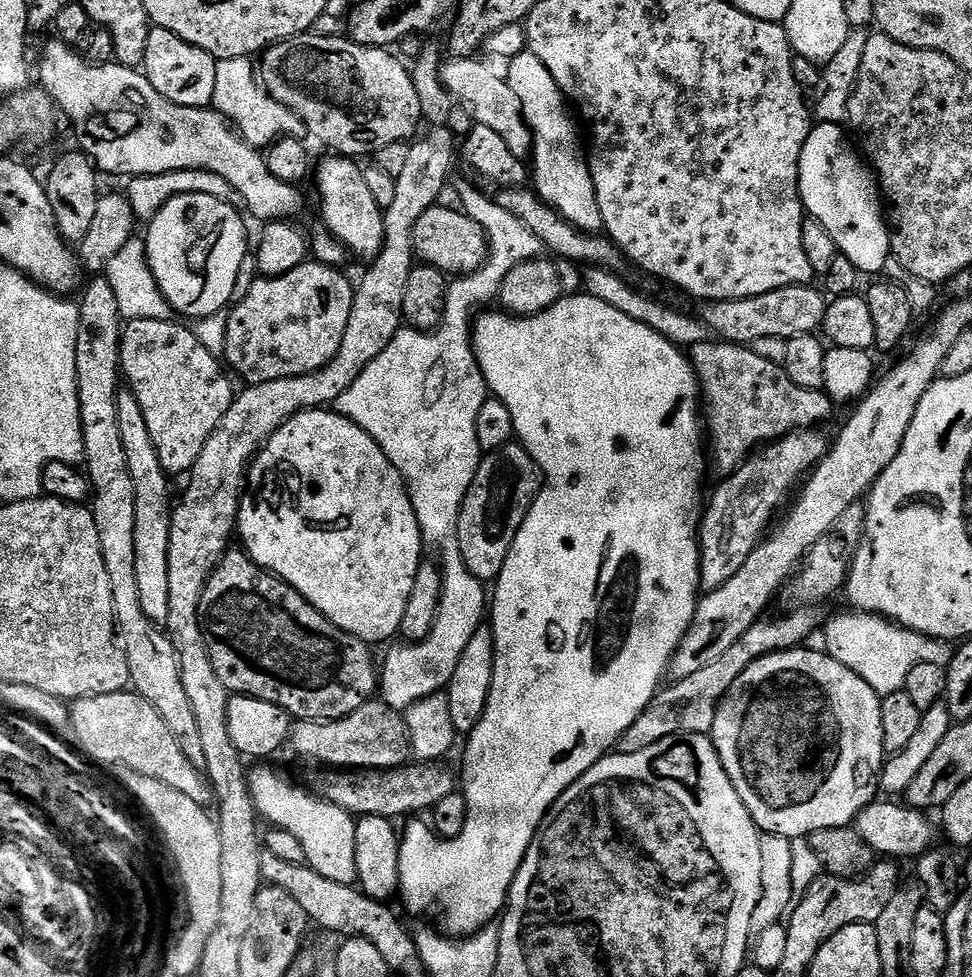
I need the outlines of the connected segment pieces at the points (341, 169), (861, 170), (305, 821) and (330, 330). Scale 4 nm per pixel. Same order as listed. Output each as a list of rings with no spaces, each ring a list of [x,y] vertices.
[[[339,154],[329,155],[329,160],[320,164],[316,184],[320,187],[320,208],[324,211],[323,227],[339,240],[349,253],[361,256],[365,262],[375,260],[384,241],[384,213],[374,202],[370,186],[366,186],[364,168],[355,159]]]
[[[817,123],[806,138],[806,146],[802,146],[800,155],[800,197],[805,213],[818,221],[826,234],[830,234],[830,238],[834,238],[837,253],[848,258],[857,272],[883,273],[886,258],[892,255],[892,237],[886,219],[886,208],[882,203],[882,193],[875,172],[854,147],[849,133],[841,125]]]
[[[256,768],[248,772],[248,792],[252,796],[252,802],[256,807],[257,817],[261,821],[269,820],[267,823],[273,828],[280,828],[283,832],[294,834],[298,842],[302,842],[302,850],[306,850],[306,863],[322,878],[330,878],[333,882],[343,884],[356,884],[356,863],[354,862],[354,830],[356,820],[338,806],[334,806],[323,795],[311,796],[304,788],[295,788],[286,777],[272,768]]]
[[[305,262],[302,266],[298,266],[294,270],[290,270],[290,274],[282,274],[281,276],[265,276],[258,278],[250,286],[250,290],[246,290],[231,305],[230,311],[226,316],[226,332],[224,334],[224,350],[223,359],[228,359],[227,367],[233,373],[244,379],[245,385],[261,384],[262,382],[274,382],[274,378],[294,378],[295,376],[305,376],[311,372],[317,372],[319,368],[324,368],[334,358],[334,354],[338,354],[338,346],[342,346],[342,334],[346,334],[346,322],[350,322],[350,310],[352,309],[352,293],[354,291],[353,281],[348,281],[346,277],[340,273],[339,267],[331,264],[321,264],[319,262]]]

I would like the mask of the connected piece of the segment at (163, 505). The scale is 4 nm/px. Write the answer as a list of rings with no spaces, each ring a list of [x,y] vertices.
[[[127,390],[116,393],[118,402],[118,430],[122,433],[122,450],[126,450],[126,466],[130,470],[130,482],[134,482],[134,574],[138,578],[138,602],[142,606],[142,614],[158,625],[163,625],[170,610],[170,588],[168,586],[168,551],[170,550],[170,534],[172,533],[172,513],[174,496],[168,489],[170,477],[164,471],[160,455],[150,438],[150,430],[146,430],[146,418],[142,418],[142,408],[134,394]]]

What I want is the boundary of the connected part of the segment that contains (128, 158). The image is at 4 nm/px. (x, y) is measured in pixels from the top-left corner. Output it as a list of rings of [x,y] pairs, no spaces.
[[[52,38],[40,56],[38,84],[51,96],[63,119],[65,116],[72,123],[72,128],[76,131],[76,140],[80,143],[77,144],[79,151],[89,156],[101,173],[109,172],[112,176],[135,178],[161,176],[171,172],[210,172],[222,177],[232,187],[238,200],[240,196],[241,202],[248,207],[247,215],[257,216],[260,222],[288,222],[296,218],[292,216],[303,210],[304,196],[299,192],[301,189],[297,185],[282,182],[282,178],[274,178],[274,174],[270,174],[265,153],[248,144],[219,112],[211,107],[178,106],[162,98],[162,94],[158,94],[158,90],[150,86],[143,71],[125,68],[123,64],[115,62],[91,64],[85,60],[63,40]]]

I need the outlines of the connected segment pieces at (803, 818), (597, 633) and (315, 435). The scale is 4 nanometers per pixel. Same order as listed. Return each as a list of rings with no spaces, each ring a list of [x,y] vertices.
[[[808,646],[790,648],[787,652],[771,652],[769,656],[755,660],[753,664],[746,666],[746,670],[742,670],[742,674],[738,674],[738,682],[734,682],[734,686],[730,686],[730,690],[724,695],[724,700],[718,706],[710,735],[712,745],[716,748],[718,758],[726,770],[738,798],[742,798],[746,810],[751,814],[752,820],[761,833],[778,834],[791,841],[813,836],[818,830],[847,828],[867,804],[873,803],[877,799],[878,781],[886,759],[883,748],[881,699],[878,693],[870,690],[870,686],[866,686],[866,682],[862,682],[862,678],[858,678],[858,674],[854,674],[854,670],[846,670],[846,666],[842,666],[842,662],[838,662],[823,650],[811,652]]]
[[[568,294],[546,308],[541,308],[536,312],[537,316],[503,316],[500,312],[485,311],[485,316],[477,315],[474,320],[474,327],[472,330],[472,348],[476,352],[476,361],[484,375],[484,381],[488,383],[488,391],[495,399],[501,400],[506,406],[506,410],[510,410],[510,418],[514,418],[514,426],[516,427],[516,436],[519,443],[524,445],[526,451],[534,458],[534,462],[540,468],[542,473],[542,487],[539,494],[536,495],[536,500],[532,504],[532,509],[526,514],[526,518],[522,522],[522,526],[518,530],[518,534],[514,538],[514,542],[510,546],[510,554],[506,558],[506,562],[502,566],[500,575],[494,581],[494,587],[490,592],[490,627],[492,630],[492,642],[496,657],[494,658],[494,682],[492,689],[488,695],[486,702],[486,710],[482,714],[482,718],[478,722],[478,726],[474,726],[472,732],[467,733],[466,740],[468,745],[464,748],[464,776],[462,772],[462,791],[466,802],[468,803],[468,817],[466,818],[466,826],[462,830],[462,834],[458,834],[452,840],[445,840],[436,835],[435,831],[427,823],[424,824],[423,819],[412,818],[407,821],[408,824],[402,828],[402,835],[400,838],[400,887],[398,889],[399,899],[404,899],[404,904],[412,912],[429,912],[432,916],[444,916],[443,931],[453,938],[463,938],[465,936],[473,936],[478,930],[482,930],[488,924],[493,923],[503,913],[508,903],[508,891],[514,882],[516,872],[522,866],[522,862],[526,858],[526,850],[530,846],[530,842],[536,836],[536,832],[540,829],[540,823],[546,818],[546,814],[554,806],[556,799],[563,794],[568,787],[574,783],[578,778],[582,778],[582,774],[586,774],[586,770],[590,770],[595,764],[600,761],[604,756],[609,755],[615,749],[616,743],[620,740],[626,730],[630,730],[630,726],[635,720],[646,710],[648,705],[654,697],[656,697],[658,689],[661,687],[660,675],[669,671],[672,663],[672,655],[676,650],[682,638],[688,633],[690,622],[696,613],[696,605],[698,603],[698,585],[700,583],[700,541],[698,539],[698,532],[700,526],[700,518],[702,515],[702,505],[706,500],[706,492],[700,487],[704,484],[704,460],[706,464],[706,436],[702,431],[702,401],[700,399],[700,381],[696,378],[696,373],[692,370],[689,357],[684,356],[667,340],[663,331],[651,328],[650,326],[643,325],[642,322],[635,321],[634,318],[627,317],[622,314],[622,311],[616,310],[610,306],[607,299],[596,296],[584,296],[585,294]]]
[[[311,408],[309,412],[299,412],[292,416],[266,443],[257,451],[247,473],[246,487],[244,494],[240,498],[240,513],[236,519],[236,532],[238,540],[242,543],[243,551],[248,553],[252,561],[260,568],[277,576],[279,580],[284,580],[302,598],[306,598],[335,628],[346,630],[354,634],[360,640],[368,641],[369,645],[377,646],[383,640],[391,641],[397,635],[402,626],[402,614],[406,614],[406,602],[410,602],[410,590],[414,590],[416,575],[422,563],[420,548],[420,527],[418,518],[414,514],[412,499],[408,493],[408,487],[404,485],[404,479],[398,469],[382,454],[378,442],[366,434],[354,422],[350,422],[346,417],[340,415],[335,410],[325,410],[322,408]]]

